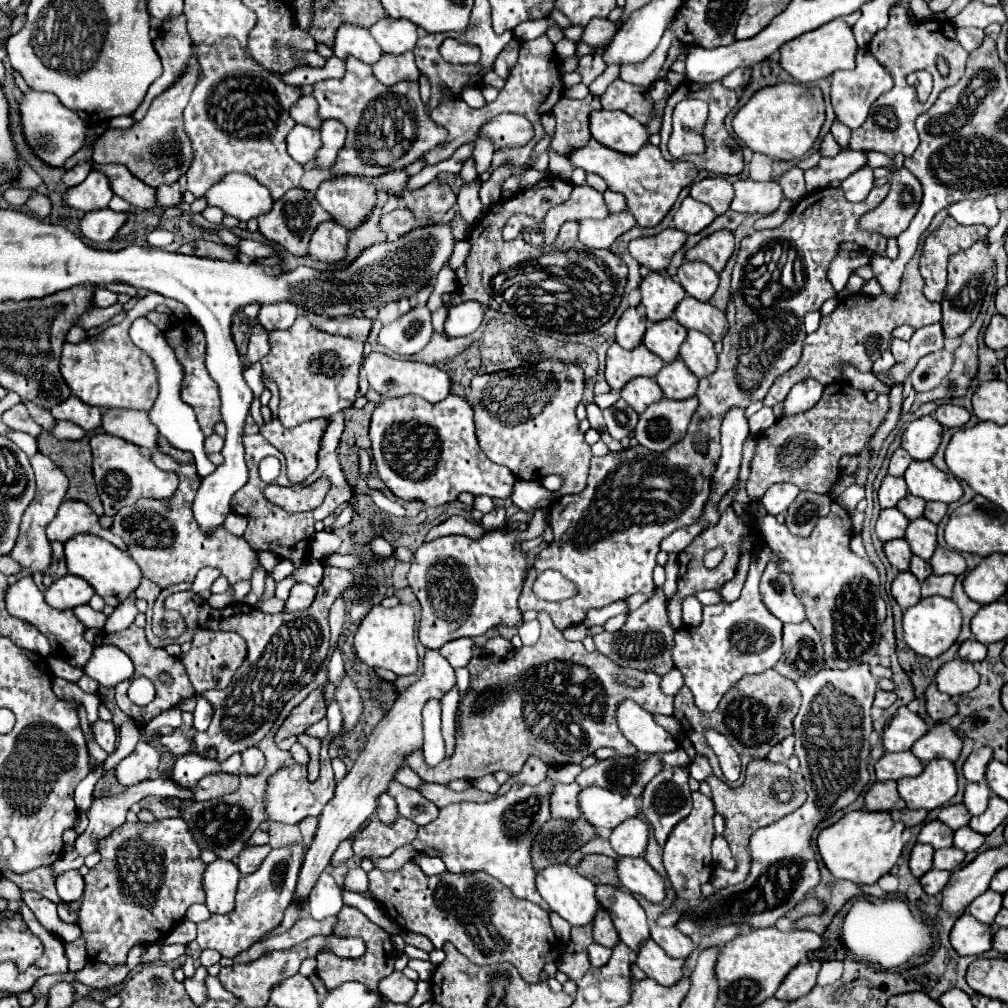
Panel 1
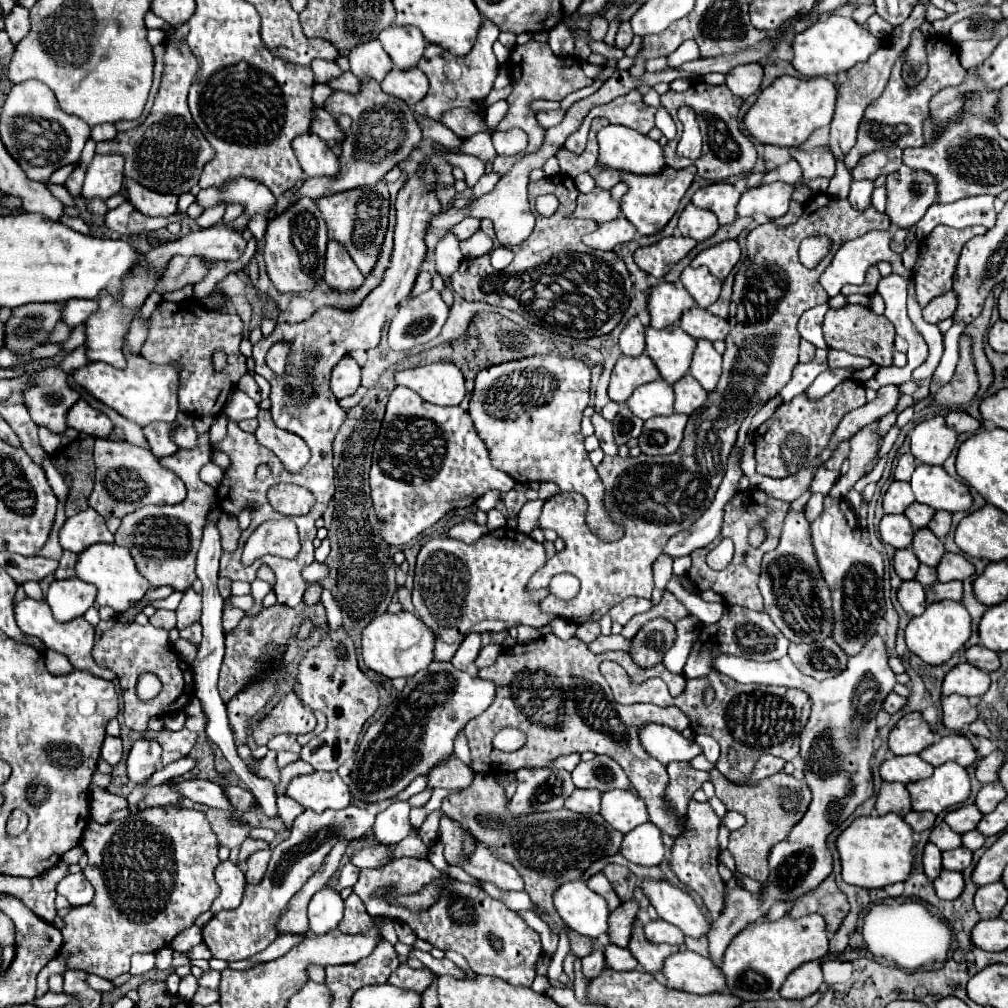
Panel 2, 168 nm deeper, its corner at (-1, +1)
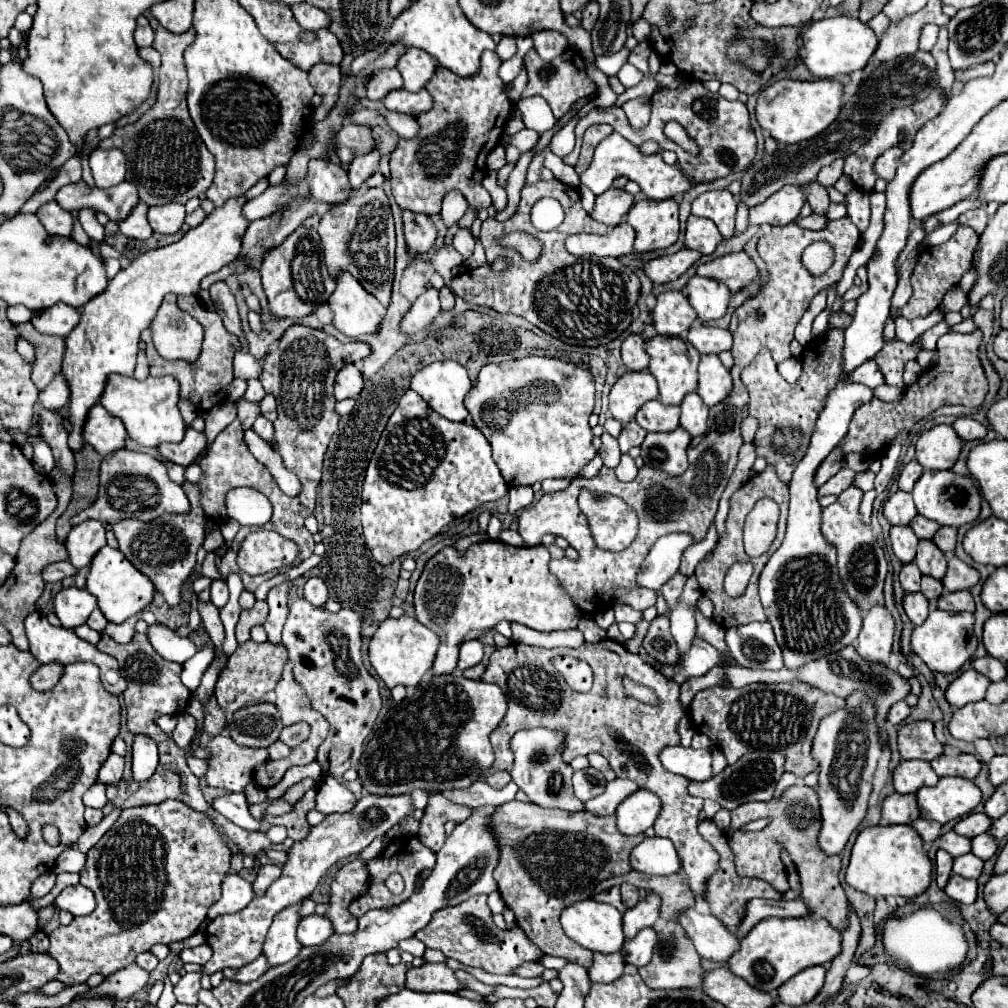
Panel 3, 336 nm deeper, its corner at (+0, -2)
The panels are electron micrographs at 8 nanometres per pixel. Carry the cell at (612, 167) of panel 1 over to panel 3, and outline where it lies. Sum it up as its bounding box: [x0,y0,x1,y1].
[626,200,678,252]

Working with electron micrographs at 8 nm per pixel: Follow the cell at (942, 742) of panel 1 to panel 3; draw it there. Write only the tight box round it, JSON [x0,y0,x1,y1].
[930,754,982,780]

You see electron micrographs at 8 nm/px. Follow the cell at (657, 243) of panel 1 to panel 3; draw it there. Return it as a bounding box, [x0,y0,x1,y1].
[644,248,700,284]

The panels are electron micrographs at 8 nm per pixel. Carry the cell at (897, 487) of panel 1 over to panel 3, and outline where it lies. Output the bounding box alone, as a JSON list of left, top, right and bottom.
[882,490,918,526]

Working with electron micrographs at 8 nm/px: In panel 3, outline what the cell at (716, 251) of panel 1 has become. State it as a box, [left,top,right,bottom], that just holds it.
[698,252,758,292]

